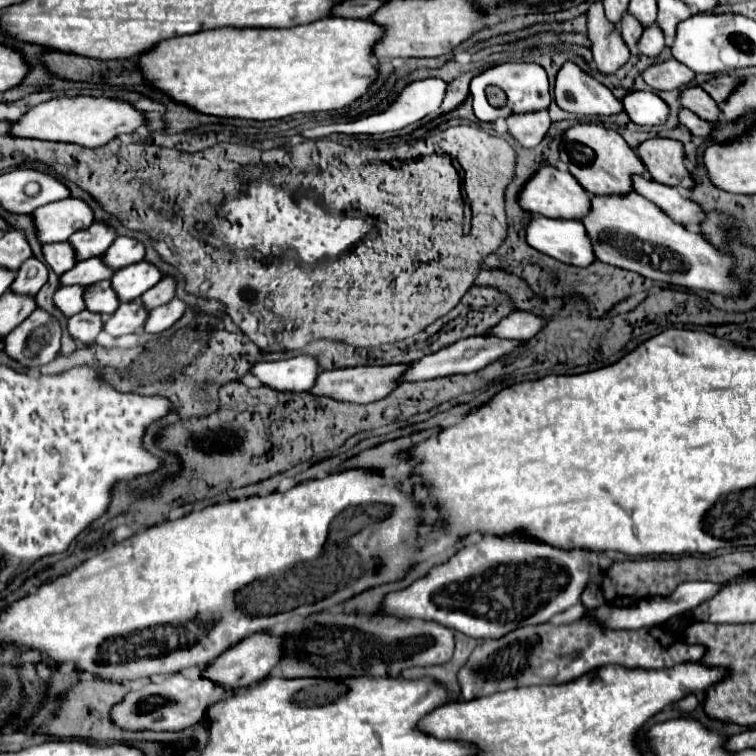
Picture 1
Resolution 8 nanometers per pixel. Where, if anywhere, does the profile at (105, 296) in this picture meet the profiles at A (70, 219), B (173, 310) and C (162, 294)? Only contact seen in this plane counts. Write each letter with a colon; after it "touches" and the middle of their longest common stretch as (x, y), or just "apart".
A: apart
B: apart
C: apart

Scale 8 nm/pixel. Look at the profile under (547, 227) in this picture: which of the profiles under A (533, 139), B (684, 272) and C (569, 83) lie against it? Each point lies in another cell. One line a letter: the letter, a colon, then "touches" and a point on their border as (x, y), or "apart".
A: apart
B: touches (588, 238)
C: apart

